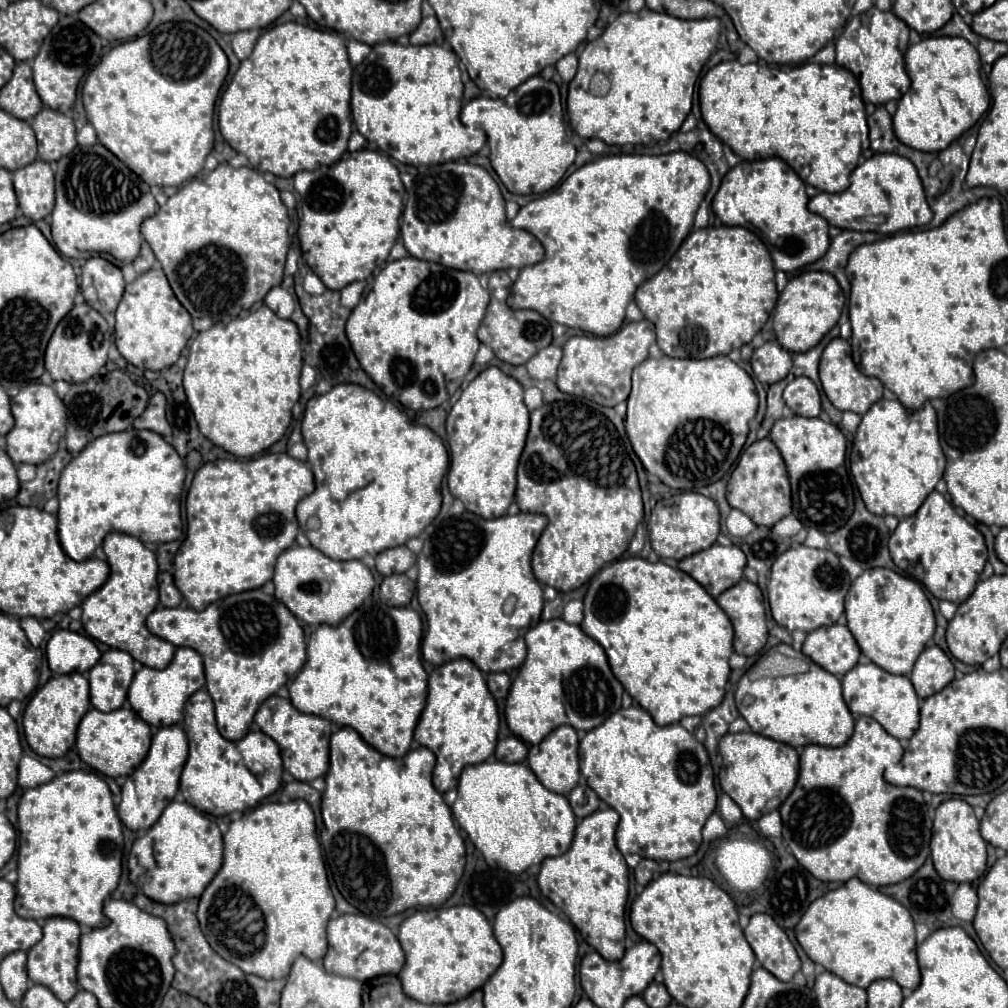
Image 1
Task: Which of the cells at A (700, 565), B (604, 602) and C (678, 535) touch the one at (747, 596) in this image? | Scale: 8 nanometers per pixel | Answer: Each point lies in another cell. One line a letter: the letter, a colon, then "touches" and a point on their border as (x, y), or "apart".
A: touches (729, 587)
B: touches (730, 621)
C: apart

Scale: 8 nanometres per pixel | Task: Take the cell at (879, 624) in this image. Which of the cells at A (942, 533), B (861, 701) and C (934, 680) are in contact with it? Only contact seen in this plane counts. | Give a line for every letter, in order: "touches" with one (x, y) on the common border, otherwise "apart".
A: touches (915, 580)
B: touches (885, 670)
C: touches (917, 658)

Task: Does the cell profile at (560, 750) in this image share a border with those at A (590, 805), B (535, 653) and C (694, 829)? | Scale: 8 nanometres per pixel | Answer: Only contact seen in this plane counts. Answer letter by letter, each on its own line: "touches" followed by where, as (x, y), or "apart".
A: touches (574, 786)
B: touches (552, 730)
C: touches (578, 760)

